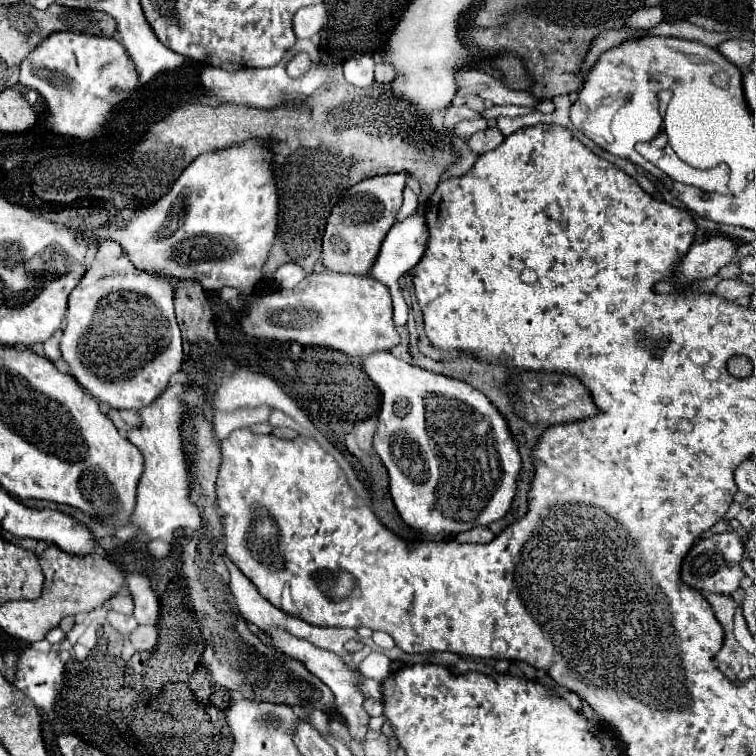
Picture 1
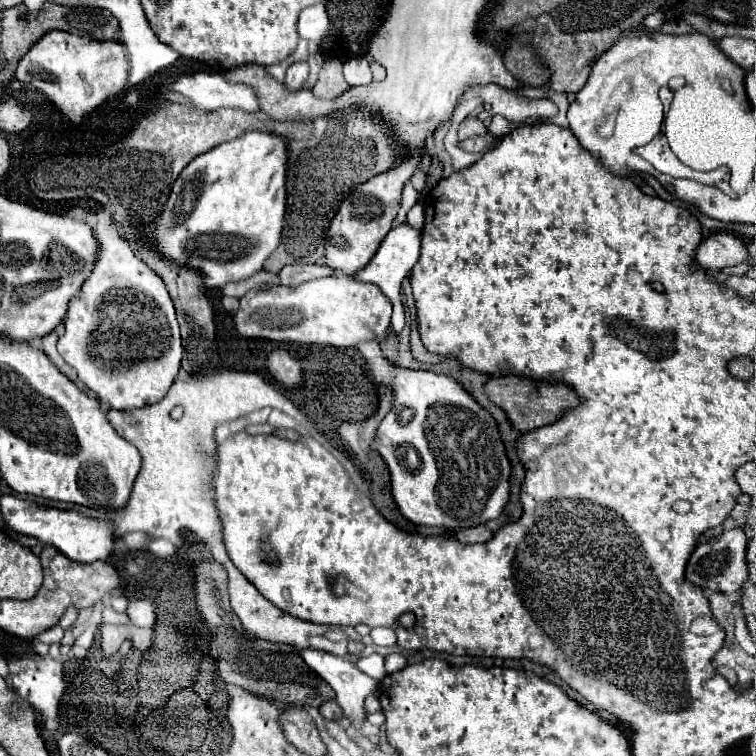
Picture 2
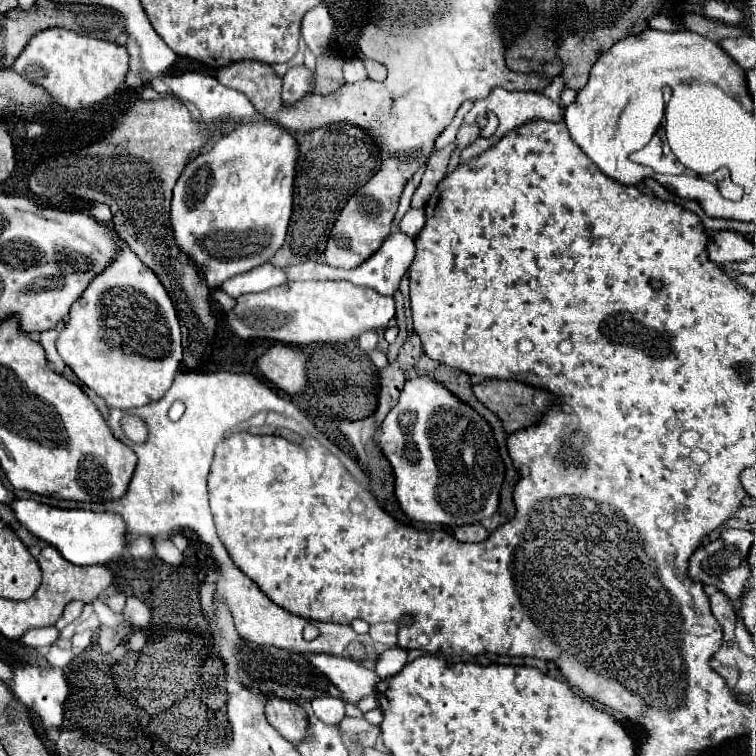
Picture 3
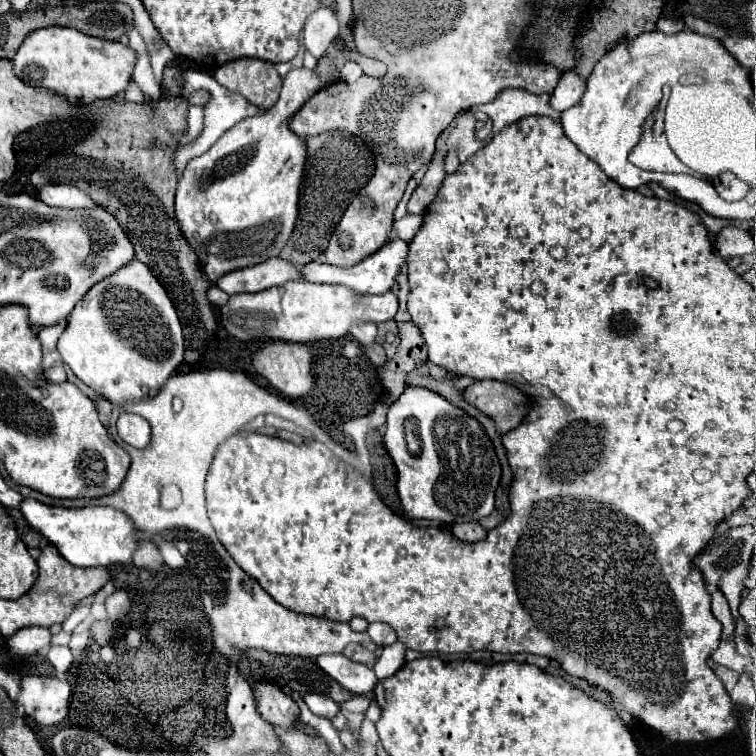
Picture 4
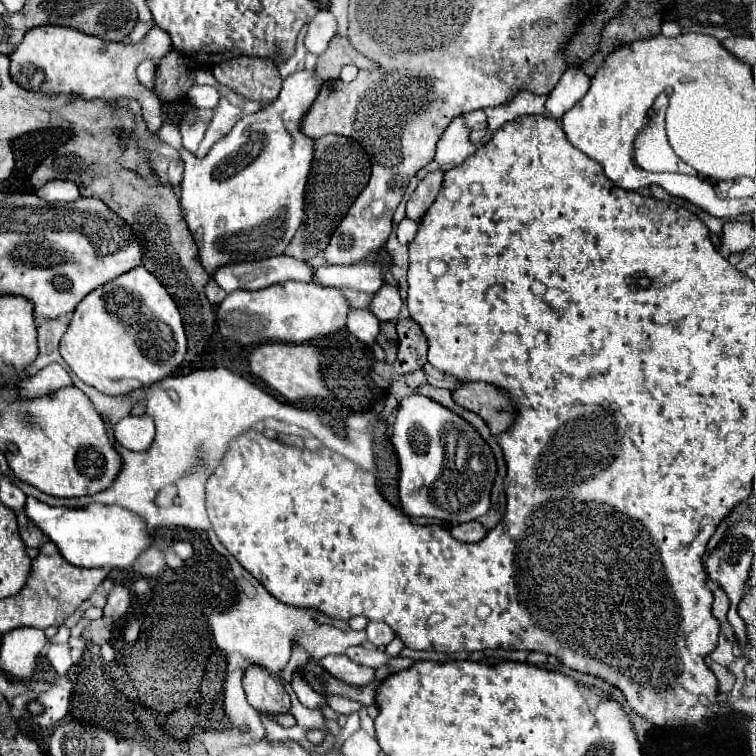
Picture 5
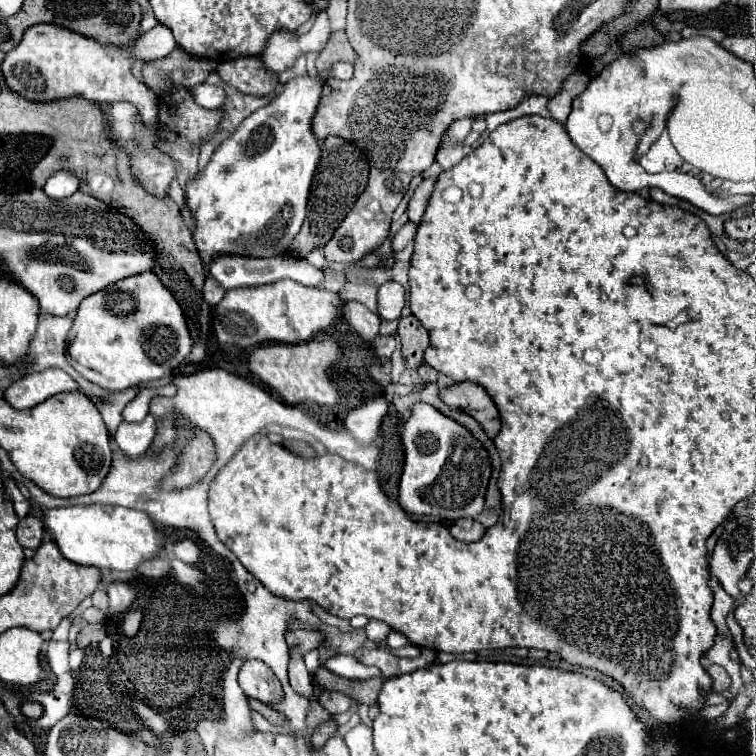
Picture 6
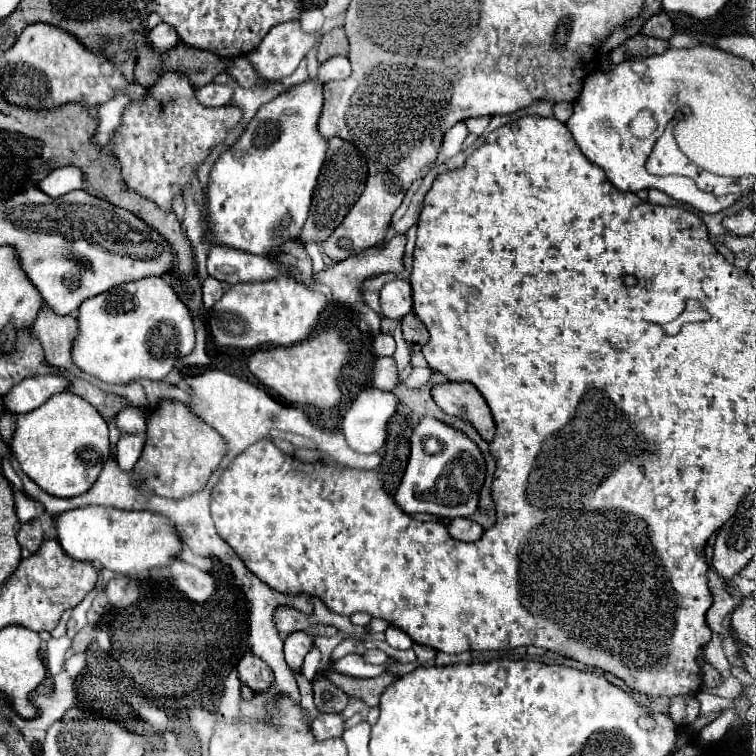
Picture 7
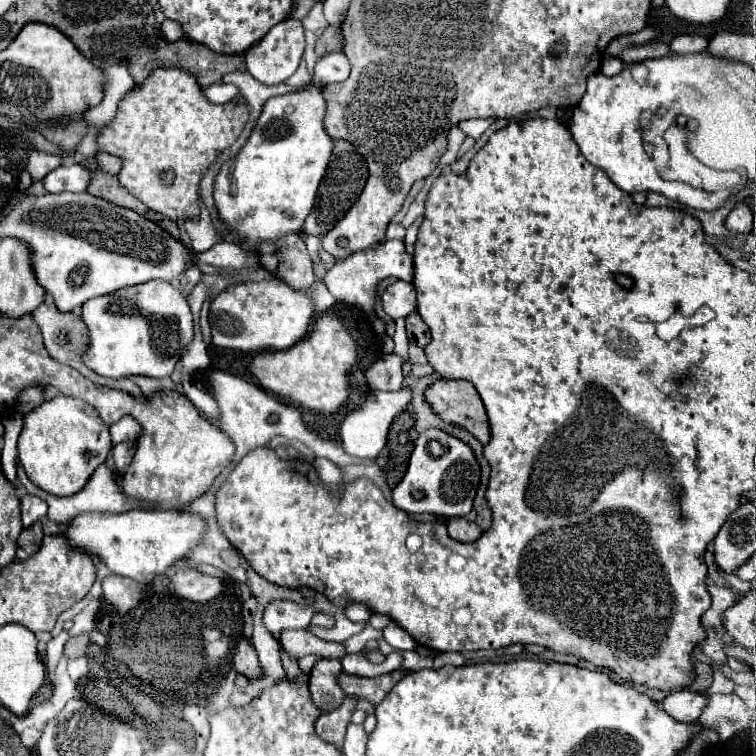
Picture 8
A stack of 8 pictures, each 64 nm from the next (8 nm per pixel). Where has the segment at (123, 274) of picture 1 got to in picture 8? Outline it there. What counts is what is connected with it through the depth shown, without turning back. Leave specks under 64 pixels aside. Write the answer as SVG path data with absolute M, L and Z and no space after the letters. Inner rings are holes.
M80 164L58 166L44 178L44 188L52 194L58 192L86 192L90 186L90 172ZM152 280L140 286L122 288L110 296L92 298L82 306L82 320L90 330L90 348L86 352L86 366L110 378L132 376L132 374L166 378L174 372L176 362L180 360L184 348L192 340L192 314L188 302L180 294L180 290L176 290L170 282L164 280Z

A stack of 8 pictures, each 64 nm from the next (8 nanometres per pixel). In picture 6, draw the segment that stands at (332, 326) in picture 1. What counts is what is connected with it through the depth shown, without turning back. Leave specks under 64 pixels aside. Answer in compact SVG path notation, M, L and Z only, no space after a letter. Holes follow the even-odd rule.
M294 280L272 282L266 286L242 286L226 292L224 300L212 308L212 328L218 342L238 344L242 348L260 346L262 342L298 344L310 340L328 328L340 316L342 300L334 292L308 288ZM386 282L378 290L378 314L386 320L398 320L406 304L406 290L398 282Z

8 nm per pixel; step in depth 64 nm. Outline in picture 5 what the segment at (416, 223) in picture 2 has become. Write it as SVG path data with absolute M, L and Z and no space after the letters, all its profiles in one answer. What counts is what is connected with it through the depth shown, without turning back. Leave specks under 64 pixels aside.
M404 218L404 220L398 224L398 228L396 228L398 242L400 242L400 244L410 244L410 242L414 240L414 236L416 236L416 230L418 230L418 224L416 224L414 220Z

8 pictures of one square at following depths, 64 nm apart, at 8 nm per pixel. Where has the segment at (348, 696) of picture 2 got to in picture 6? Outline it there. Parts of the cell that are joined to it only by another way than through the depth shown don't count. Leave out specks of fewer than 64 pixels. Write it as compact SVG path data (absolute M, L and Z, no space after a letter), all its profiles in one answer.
M338 654L338 656L330 658L326 662L326 668L338 676L344 676L350 680L370 680L370 678L382 676L382 672L378 668L366 666L366 664L358 662L354 656L346 656L346 654Z

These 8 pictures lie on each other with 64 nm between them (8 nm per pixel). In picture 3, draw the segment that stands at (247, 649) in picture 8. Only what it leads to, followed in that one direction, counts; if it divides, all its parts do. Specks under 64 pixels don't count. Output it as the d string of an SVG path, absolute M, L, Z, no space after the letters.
M274 694L266 696L266 720L290 742L298 744L308 736L308 720L302 706L282 700Z

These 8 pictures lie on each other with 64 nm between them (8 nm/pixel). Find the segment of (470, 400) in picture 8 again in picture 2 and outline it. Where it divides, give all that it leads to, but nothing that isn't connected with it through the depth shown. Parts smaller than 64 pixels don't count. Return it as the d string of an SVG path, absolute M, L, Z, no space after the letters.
M518 376L490 378L484 384L484 392L498 408L502 408L506 412L506 416L508 416L508 420L516 432L528 432L532 428L546 426L546 424L554 422L564 410L578 406L578 398L568 386L548 384L548 382L518 378Z

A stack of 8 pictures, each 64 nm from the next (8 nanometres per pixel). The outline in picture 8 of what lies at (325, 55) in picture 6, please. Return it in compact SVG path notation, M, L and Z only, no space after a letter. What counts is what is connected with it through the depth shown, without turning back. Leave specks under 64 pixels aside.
M328 26L324 34L316 40L316 56L324 56L328 52L342 50L342 32L340 26Z

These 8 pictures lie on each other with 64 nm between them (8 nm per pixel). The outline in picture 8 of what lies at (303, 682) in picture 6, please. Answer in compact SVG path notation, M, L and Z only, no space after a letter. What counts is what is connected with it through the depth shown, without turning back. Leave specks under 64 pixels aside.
M282 630L280 644L294 658L300 658L306 654L316 654L320 658L338 658L340 660L346 654L344 644L320 640L314 634L310 634L308 630Z

